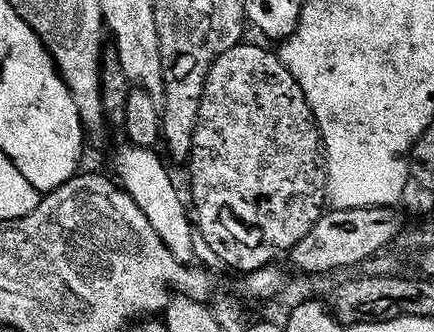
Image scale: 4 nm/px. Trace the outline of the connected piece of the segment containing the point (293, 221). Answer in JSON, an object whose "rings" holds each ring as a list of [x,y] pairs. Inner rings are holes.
{"rings":[[[240,44],[228,52],[224,52],[212,64],[212,68],[206,77],[206,87],[204,96],[200,104],[200,116],[196,124],[196,136],[194,137],[194,147],[190,153],[188,169],[190,169],[190,190],[194,193],[194,206],[192,202],[192,214],[196,219],[196,230],[203,234],[204,240],[207,241],[209,248],[222,262],[223,267],[231,266],[234,270],[242,270],[243,275],[251,274],[257,270],[262,270],[265,266],[271,265],[275,260],[285,255],[322,218],[324,211],[327,209],[326,201],[326,164],[324,161],[324,147],[322,145],[322,133],[318,130],[318,122],[310,113],[310,105],[292,72],[283,64],[281,57],[270,50],[265,50],[262,46],[246,46]]]}

